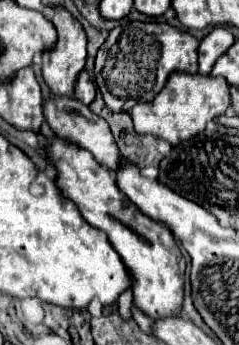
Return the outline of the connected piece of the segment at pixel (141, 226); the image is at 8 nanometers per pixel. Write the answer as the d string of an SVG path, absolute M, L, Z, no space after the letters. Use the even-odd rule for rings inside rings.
M60 138L48 140L48 144L50 160L54 162L58 172L56 186L78 206L80 214L90 226L106 232L112 248L120 254L132 278L134 304L150 318L164 318L180 312L186 260L172 232L164 224L144 216L116 186L114 176L108 174L108 170L104 170L104 166L100 166L92 158L92 154L88 154L88 150L70 146L70 142L64 142Z

